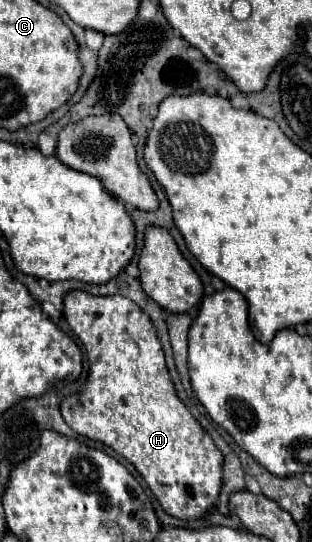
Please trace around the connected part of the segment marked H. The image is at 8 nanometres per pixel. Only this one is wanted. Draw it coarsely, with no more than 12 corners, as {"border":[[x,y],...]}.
{"border":[[65,297],[90,364],[67,425],[203,519],[223,453],[179,401],[149,315]]}

